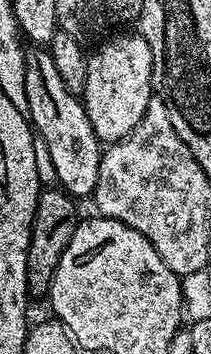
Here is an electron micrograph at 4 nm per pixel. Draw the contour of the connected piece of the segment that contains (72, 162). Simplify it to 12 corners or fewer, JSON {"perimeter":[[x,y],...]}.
{"perimeter":[[25,50],[33,132],[56,183],[95,196],[102,144],[47,50]]}

